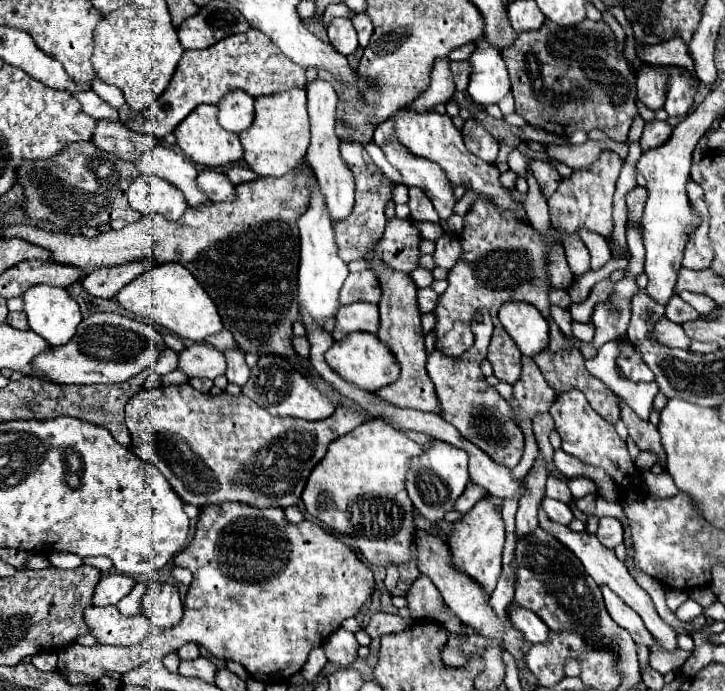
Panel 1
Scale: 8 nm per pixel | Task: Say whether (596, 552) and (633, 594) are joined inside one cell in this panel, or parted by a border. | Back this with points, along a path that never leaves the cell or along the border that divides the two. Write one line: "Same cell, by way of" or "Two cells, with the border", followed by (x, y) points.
Same cell, by way of (618, 571)

